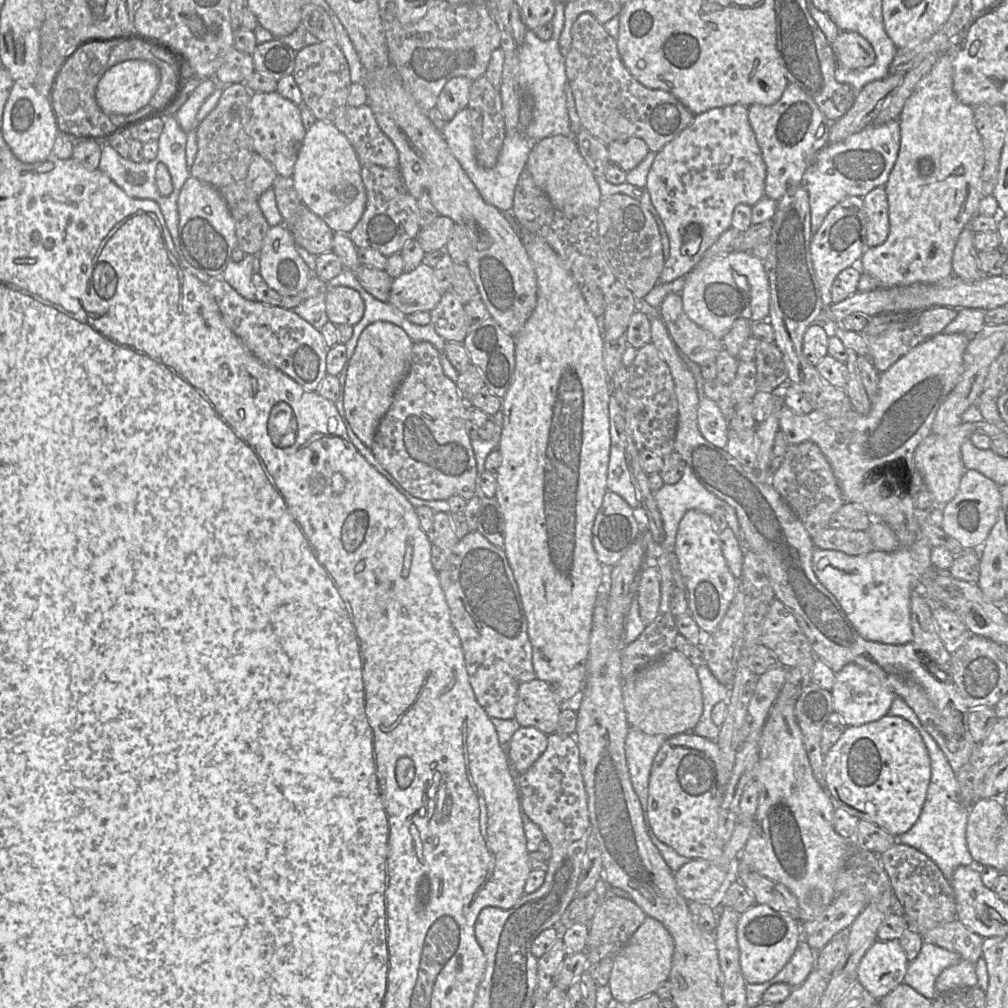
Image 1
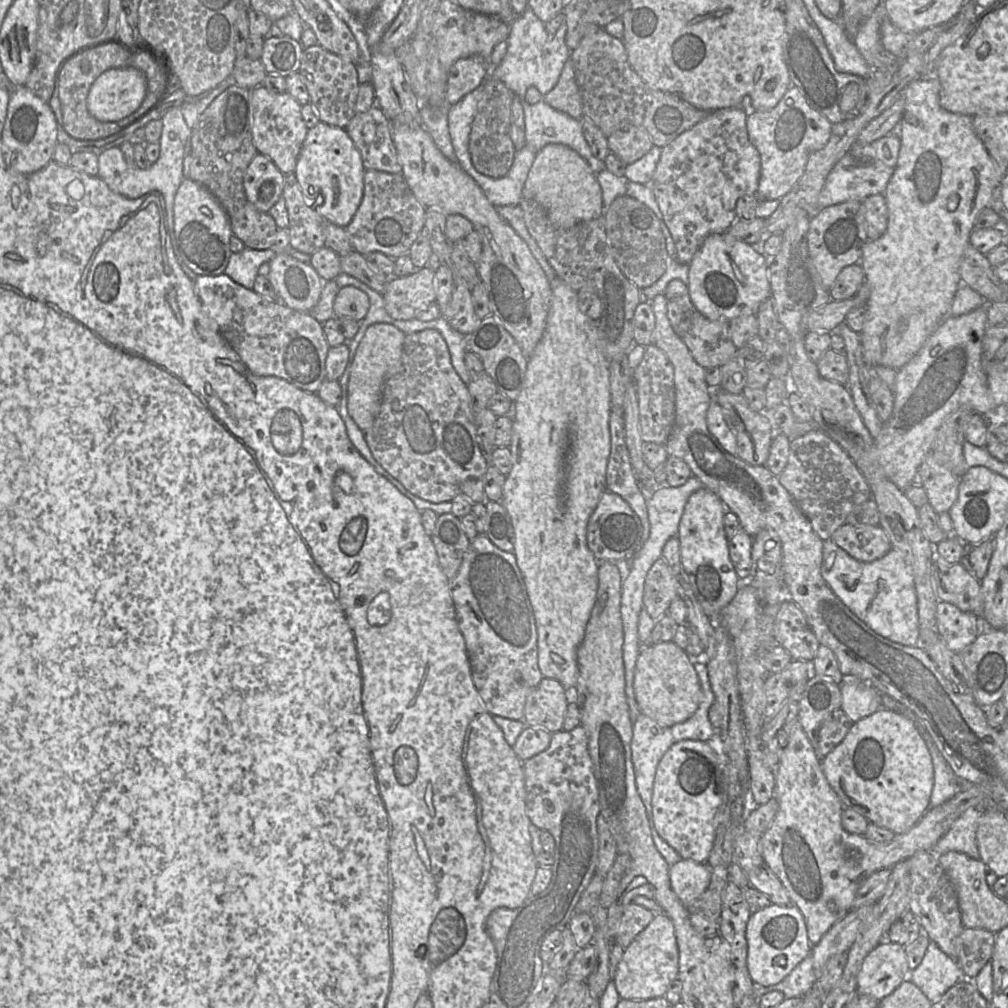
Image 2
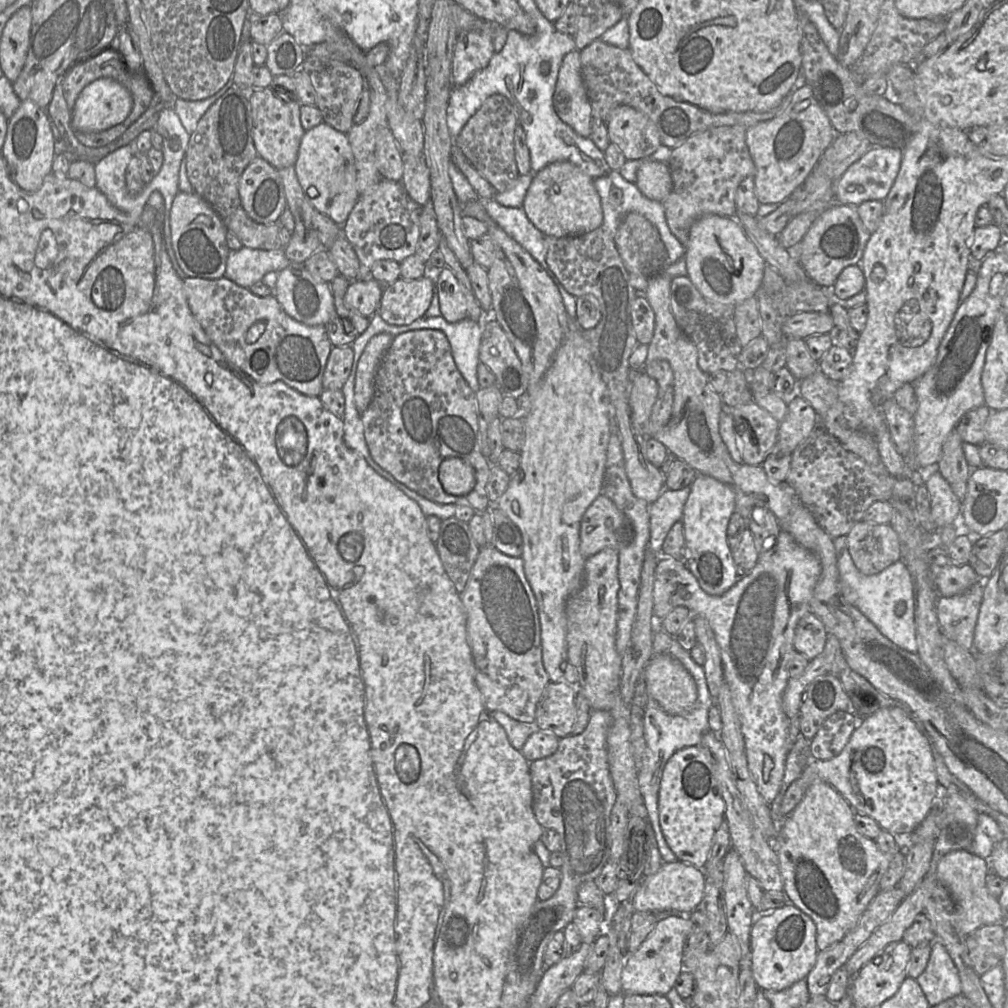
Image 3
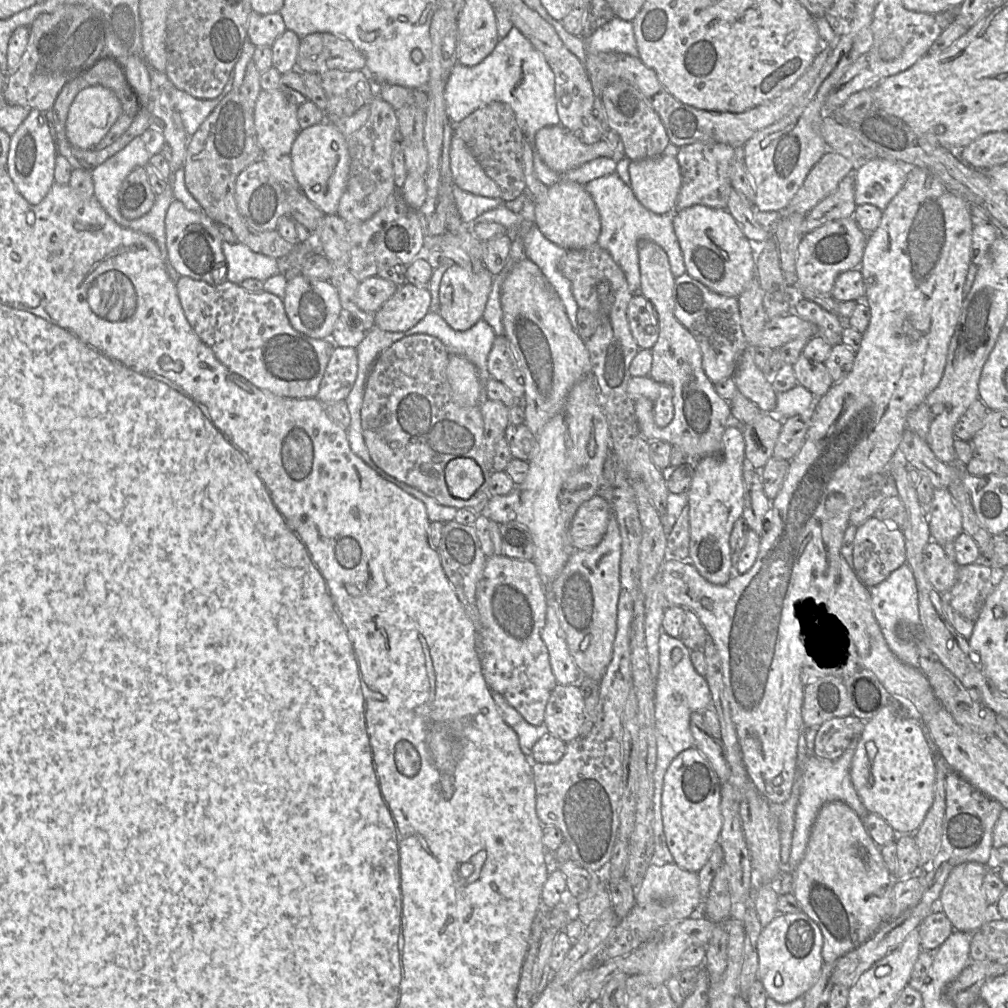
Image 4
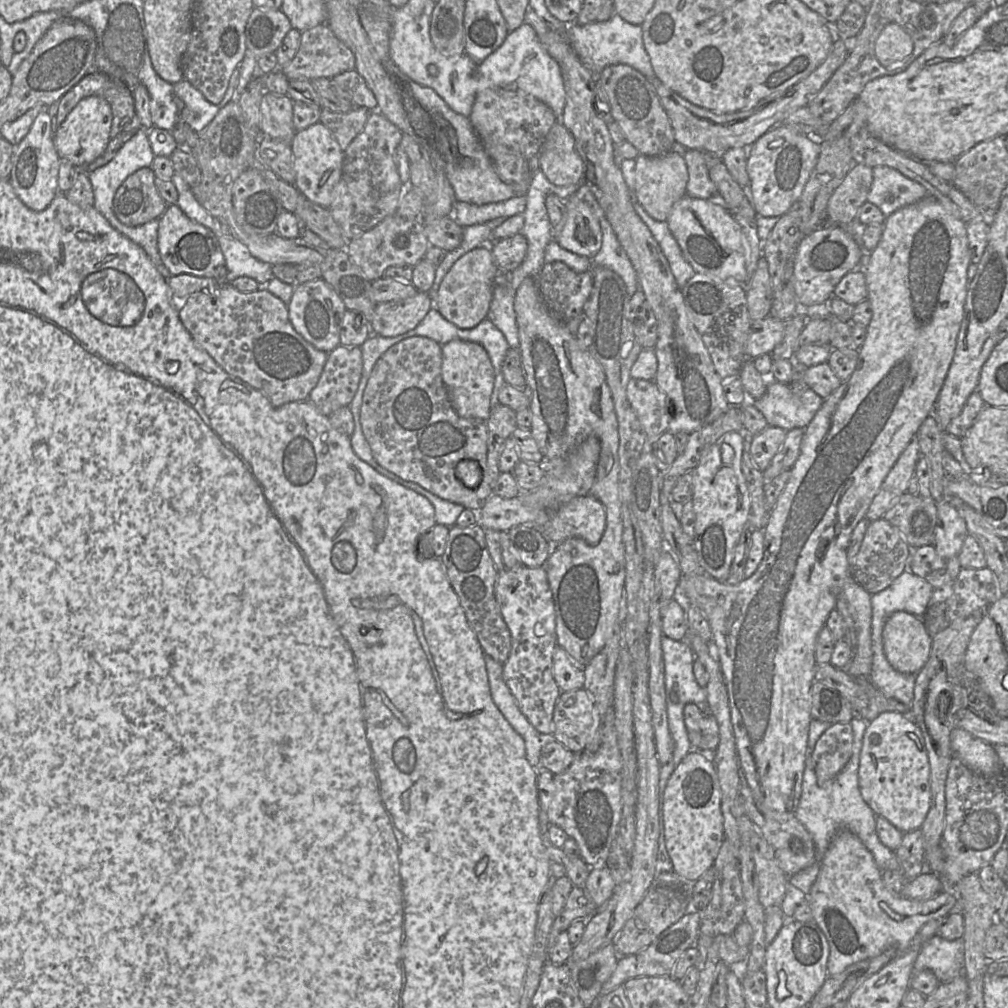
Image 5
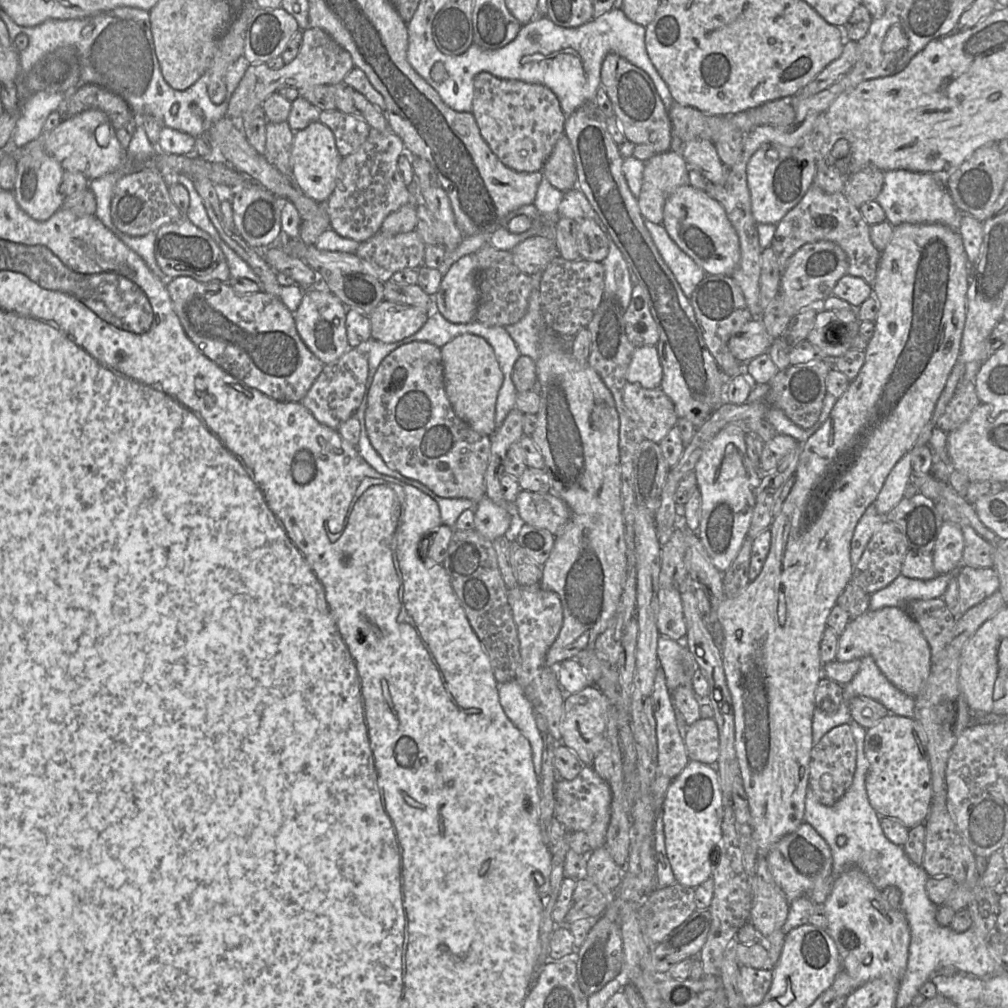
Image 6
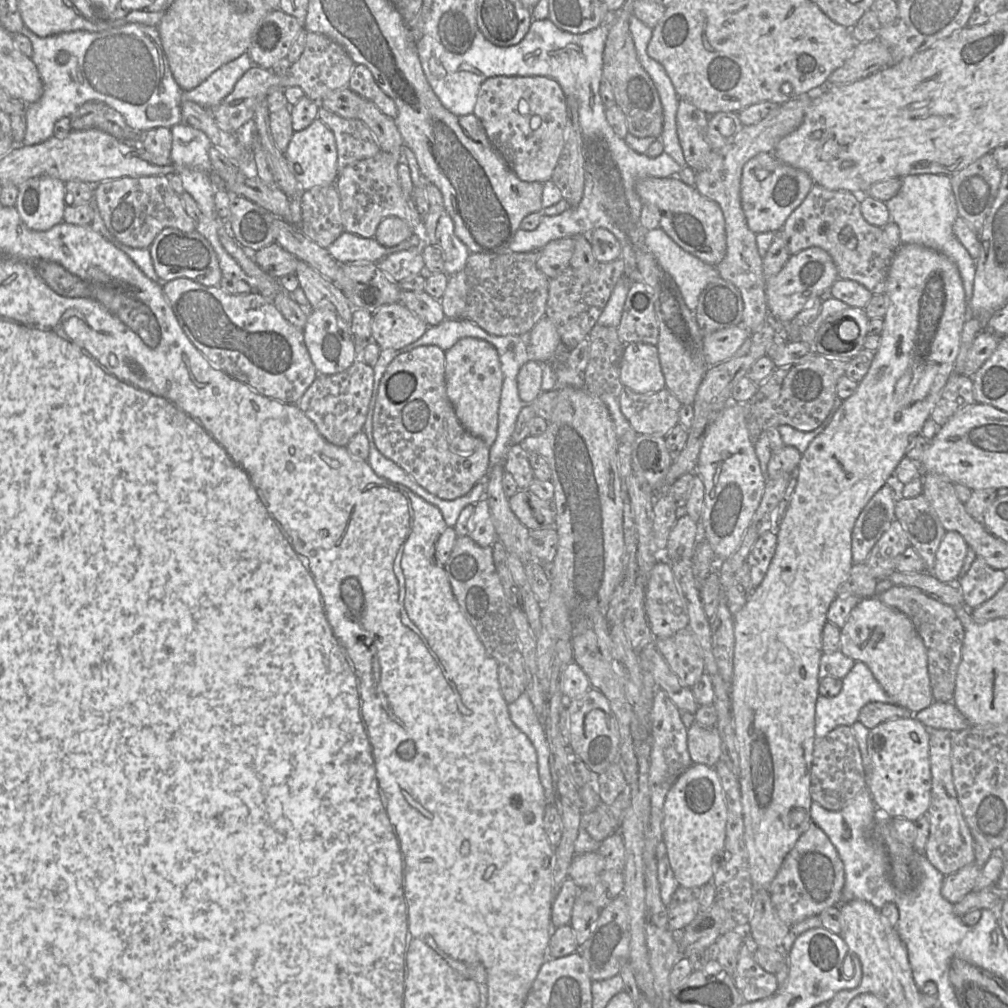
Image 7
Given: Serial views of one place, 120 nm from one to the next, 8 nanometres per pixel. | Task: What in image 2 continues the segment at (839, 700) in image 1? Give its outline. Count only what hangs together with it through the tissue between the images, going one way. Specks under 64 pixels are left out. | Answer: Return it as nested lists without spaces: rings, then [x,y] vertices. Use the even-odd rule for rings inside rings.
[[[844,677],[840,688],[842,694],[841,709],[853,723],[882,708],[882,693],[856,677]]]

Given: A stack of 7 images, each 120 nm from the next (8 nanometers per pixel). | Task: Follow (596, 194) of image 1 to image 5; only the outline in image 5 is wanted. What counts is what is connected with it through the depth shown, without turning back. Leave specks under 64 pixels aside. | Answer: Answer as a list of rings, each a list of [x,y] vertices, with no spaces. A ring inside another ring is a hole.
[[[575,195],[565,200],[565,205],[566,214],[561,222],[554,226],[553,240],[556,240],[561,247],[578,255],[594,257],[602,246],[602,230],[599,220],[590,206]]]

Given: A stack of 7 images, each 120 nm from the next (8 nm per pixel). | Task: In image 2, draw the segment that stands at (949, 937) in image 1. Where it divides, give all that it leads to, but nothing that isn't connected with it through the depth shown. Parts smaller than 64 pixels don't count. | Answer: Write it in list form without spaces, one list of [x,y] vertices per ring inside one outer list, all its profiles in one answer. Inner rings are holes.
[[[963,928],[955,939],[957,963],[964,976],[973,980],[991,961],[996,933],[982,928]]]

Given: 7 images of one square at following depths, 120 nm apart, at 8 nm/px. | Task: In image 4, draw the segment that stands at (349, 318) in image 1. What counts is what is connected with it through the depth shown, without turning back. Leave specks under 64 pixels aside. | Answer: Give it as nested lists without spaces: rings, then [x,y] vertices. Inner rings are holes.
[[[380,276],[368,277],[359,283],[355,302],[366,312],[375,313],[397,291],[398,285]]]

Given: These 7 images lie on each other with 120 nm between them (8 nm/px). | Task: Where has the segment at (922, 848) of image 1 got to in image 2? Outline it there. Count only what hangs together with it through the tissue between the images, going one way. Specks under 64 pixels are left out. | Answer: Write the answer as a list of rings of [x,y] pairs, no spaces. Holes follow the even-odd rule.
[[[905,707],[905,713],[899,713],[910,719],[918,732],[926,742],[934,766],[934,787],[930,798],[928,810],[939,806],[953,798],[962,790],[962,782],[953,772],[951,766],[943,757],[934,741],[917,715],[908,707]],[[969,808],[952,825],[950,830],[940,838],[931,852],[937,857],[950,852],[960,852],[973,859],[980,859],[976,832],[981,816],[981,808]]]

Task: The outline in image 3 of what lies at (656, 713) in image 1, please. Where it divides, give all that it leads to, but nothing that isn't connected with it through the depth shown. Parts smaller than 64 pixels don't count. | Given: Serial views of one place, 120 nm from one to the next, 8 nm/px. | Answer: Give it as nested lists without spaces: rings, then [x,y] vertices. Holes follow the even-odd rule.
[[[670,654],[653,655],[643,673],[648,696],[668,714],[689,713],[697,700],[697,686],[684,665]]]

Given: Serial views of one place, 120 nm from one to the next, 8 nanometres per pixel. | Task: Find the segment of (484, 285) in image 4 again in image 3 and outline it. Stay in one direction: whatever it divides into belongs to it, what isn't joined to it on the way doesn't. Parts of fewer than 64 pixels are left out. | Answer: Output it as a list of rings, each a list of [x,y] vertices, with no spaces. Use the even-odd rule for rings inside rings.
[[[445,266],[441,269],[435,285],[439,297],[441,316],[449,323],[466,319],[467,301],[450,268]]]

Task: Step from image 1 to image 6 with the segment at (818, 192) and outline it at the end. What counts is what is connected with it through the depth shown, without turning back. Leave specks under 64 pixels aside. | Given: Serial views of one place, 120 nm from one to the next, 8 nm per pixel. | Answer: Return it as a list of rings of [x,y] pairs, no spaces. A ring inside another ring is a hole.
[[[904,169],[885,171],[883,187],[875,201],[883,208],[886,221],[893,227],[901,223],[940,223],[958,231],[960,212],[945,185],[944,177],[940,174],[911,172]]]

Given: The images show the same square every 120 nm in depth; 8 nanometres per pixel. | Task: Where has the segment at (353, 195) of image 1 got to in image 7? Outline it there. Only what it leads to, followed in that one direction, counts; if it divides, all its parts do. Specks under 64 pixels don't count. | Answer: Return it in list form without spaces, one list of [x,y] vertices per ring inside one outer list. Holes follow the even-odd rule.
[[[319,118],[305,129],[293,133],[284,155],[302,190],[333,184],[339,175],[334,134]]]

